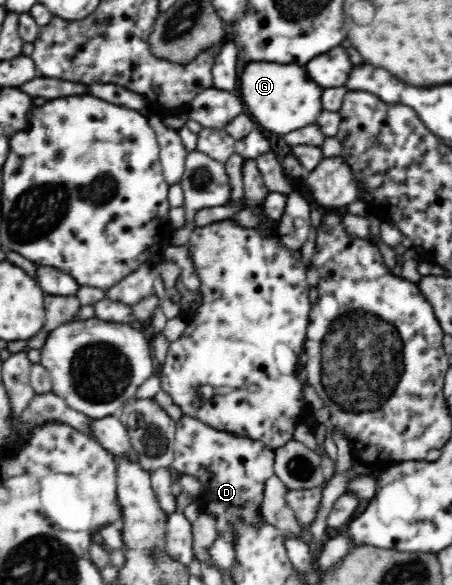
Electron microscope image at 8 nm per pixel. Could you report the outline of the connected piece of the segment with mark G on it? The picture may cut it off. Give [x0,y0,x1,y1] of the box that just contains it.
[241,62,321,134]

